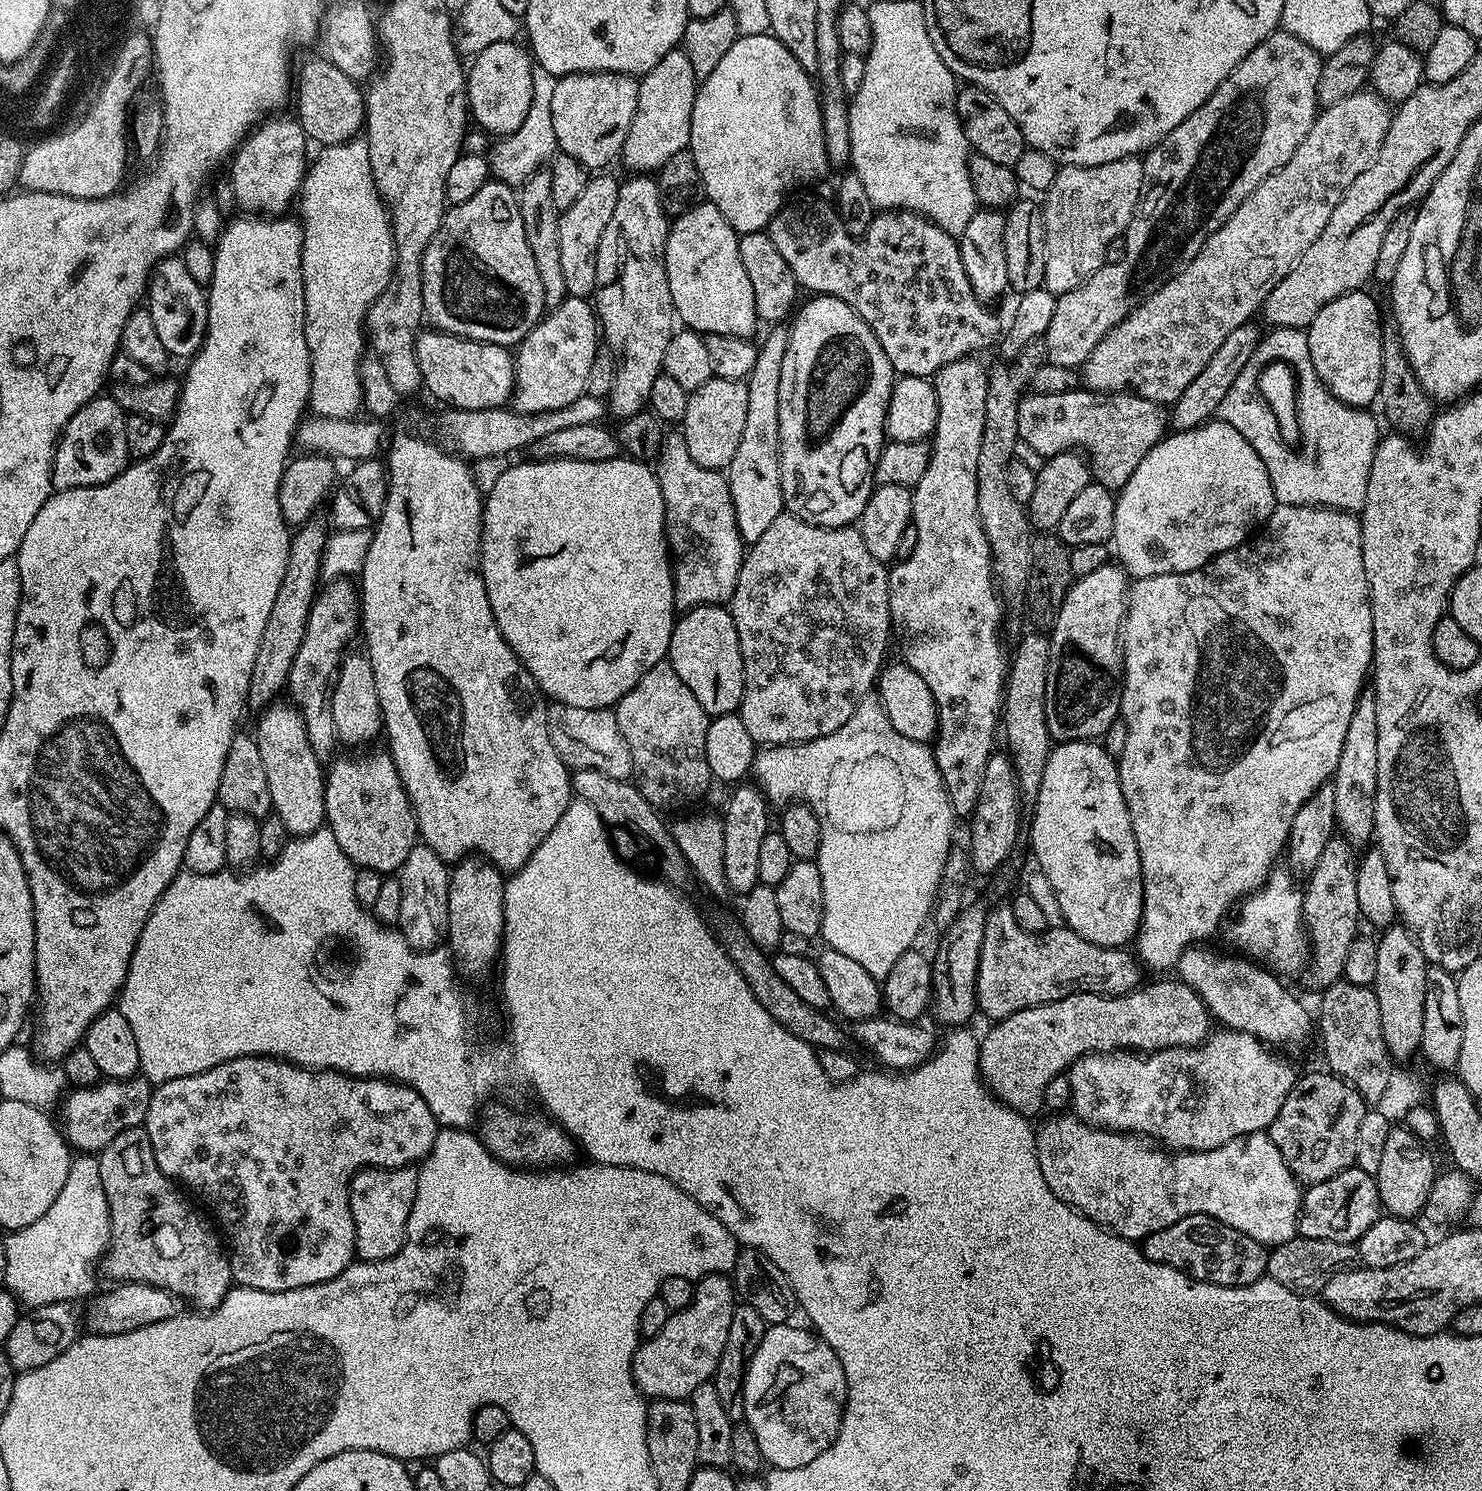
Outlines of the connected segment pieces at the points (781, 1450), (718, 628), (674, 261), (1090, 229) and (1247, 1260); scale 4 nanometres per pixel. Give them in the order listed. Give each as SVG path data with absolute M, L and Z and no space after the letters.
M794 1325L765 1327L758 1350L749 1355L744 1379L743 1423L754 1430L765 1465L782 1470L806 1466L832 1445L848 1397L846 1374L836 1351L815 1331Z
M703 604L697 608L689 608L672 625L667 663L671 664L678 678L690 686L690 694L698 698L698 706L706 710L709 717L730 716L739 709L744 693L744 667L742 666L742 650L738 642L738 630L732 621L732 613L727 607L715 604Z
M696 202L671 221L666 238L666 282L670 286L672 311L685 329L713 336L755 337L758 317L750 277L738 254L740 236L722 218L722 210Z
M1127 156L1108 160L1102 166L1074 166L1065 164L1057 167L1054 182L1042 196L1044 213L1044 271L1043 287L1055 297L1082 286L1096 271L1104 267L1106 246L1114 238L1124 236L1136 209L1140 191L1144 188L1144 162L1140 156Z
M1194 1214L1166 1226L1142 1241L1144 1257L1150 1262L1169 1264L1194 1280L1223 1288L1246 1288L1261 1279L1268 1270L1269 1249L1246 1234L1226 1226L1206 1214Z

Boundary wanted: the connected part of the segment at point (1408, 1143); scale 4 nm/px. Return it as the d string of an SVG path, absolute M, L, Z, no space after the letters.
M1393 1126L1390 1130L1382 1153L1382 1163L1375 1175L1380 1207L1387 1215L1416 1218L1423 1213L1432 1184L1438 1175L1438 1167L1432 1161L1428 1148L1425 1141L1414 1138L1414 1134L1410 1134L1406 1127Z

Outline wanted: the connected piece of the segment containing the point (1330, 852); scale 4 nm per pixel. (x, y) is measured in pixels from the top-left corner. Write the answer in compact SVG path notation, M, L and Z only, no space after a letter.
M1333 835L1318 858L1318 866L1307 877L1308 888L1304 893L1304 930L1310 945L1310 972L1312 980L1320 990L1330 987L1344 975L1344 963L1351 943L1357 940L1362 917L1358 910L1358 894L1354 887L1356 881L1357 857L1352 856L1353 845L1343 836Z

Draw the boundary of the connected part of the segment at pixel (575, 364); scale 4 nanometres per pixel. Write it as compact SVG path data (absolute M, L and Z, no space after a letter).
M569 295L557 308L551 309L515 349L515 411L521 414L557 412L585 395L590 366L594 366L594 358L602 344L602 329L595 307L580 296L583 295Z

